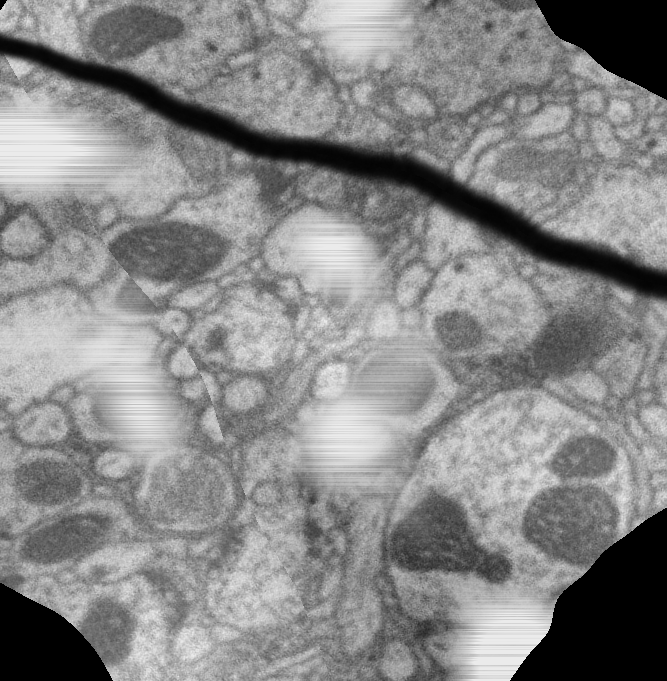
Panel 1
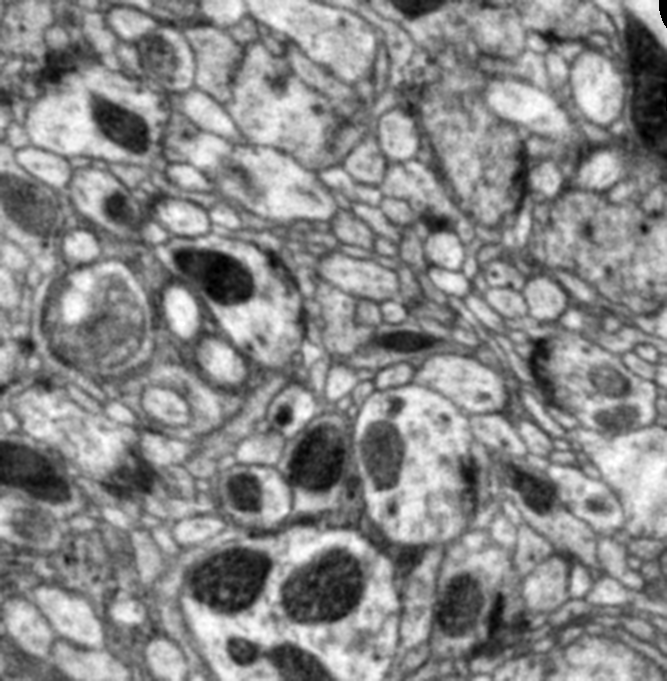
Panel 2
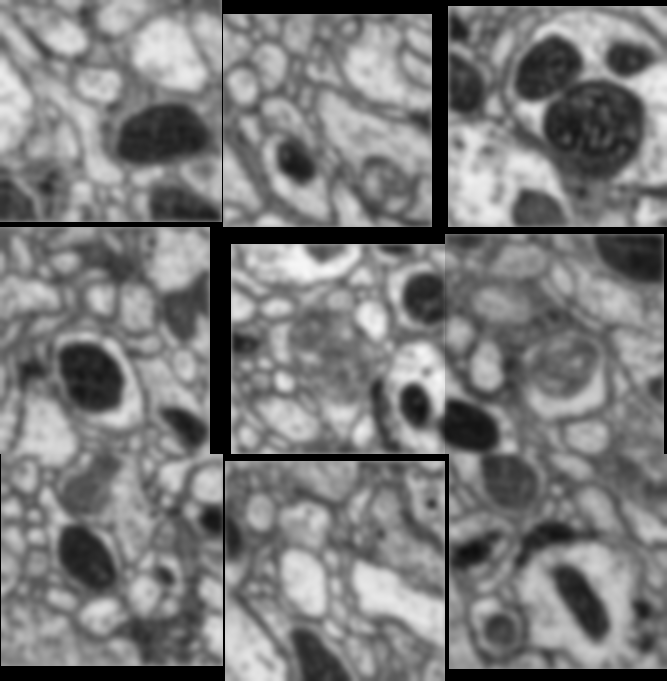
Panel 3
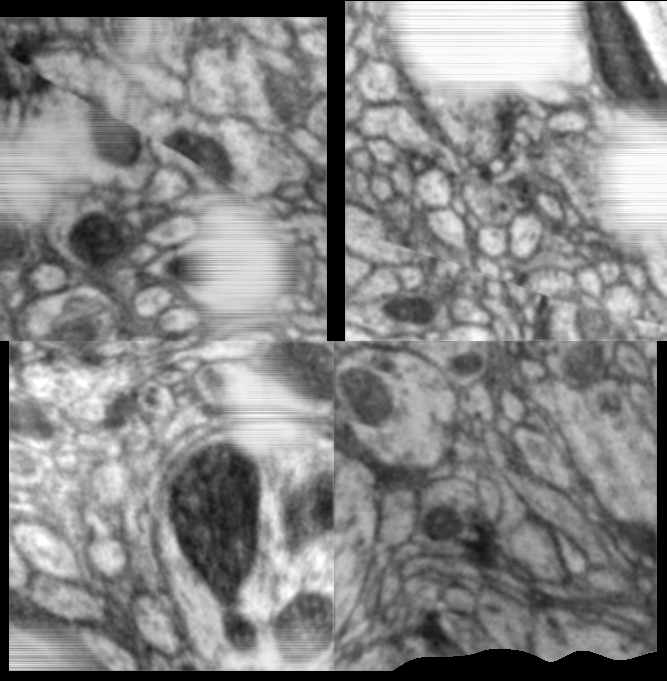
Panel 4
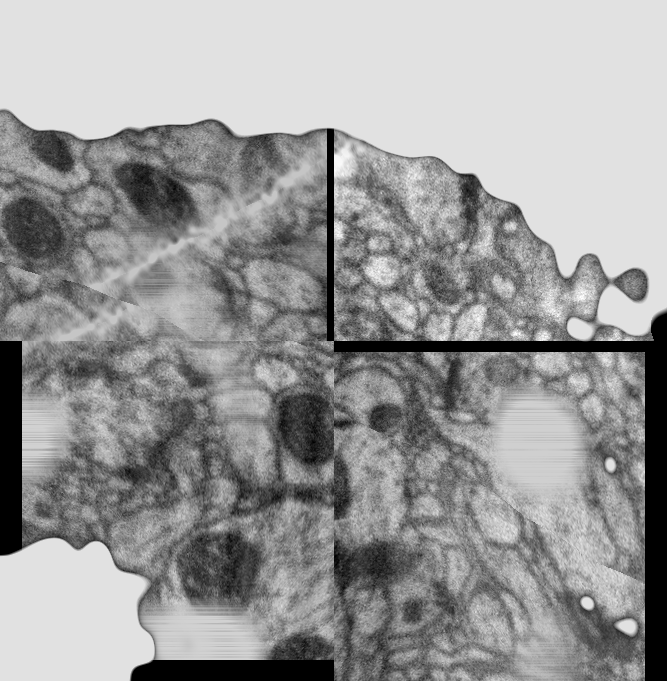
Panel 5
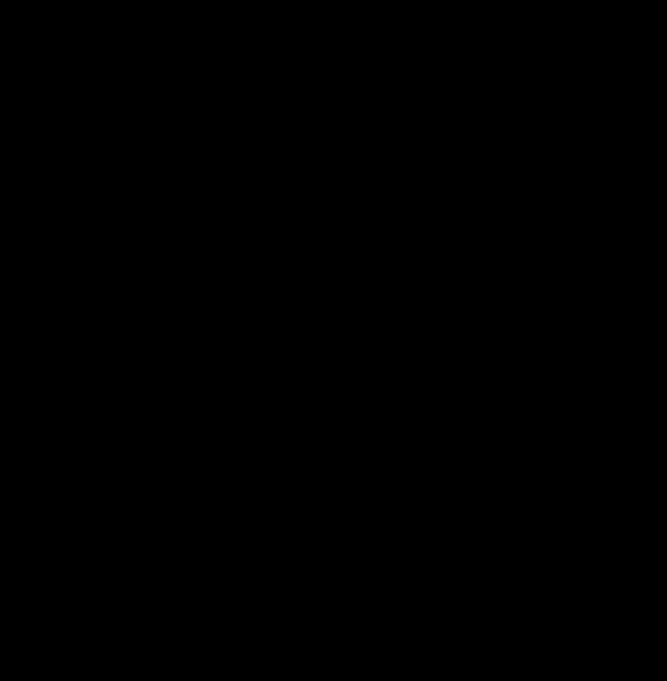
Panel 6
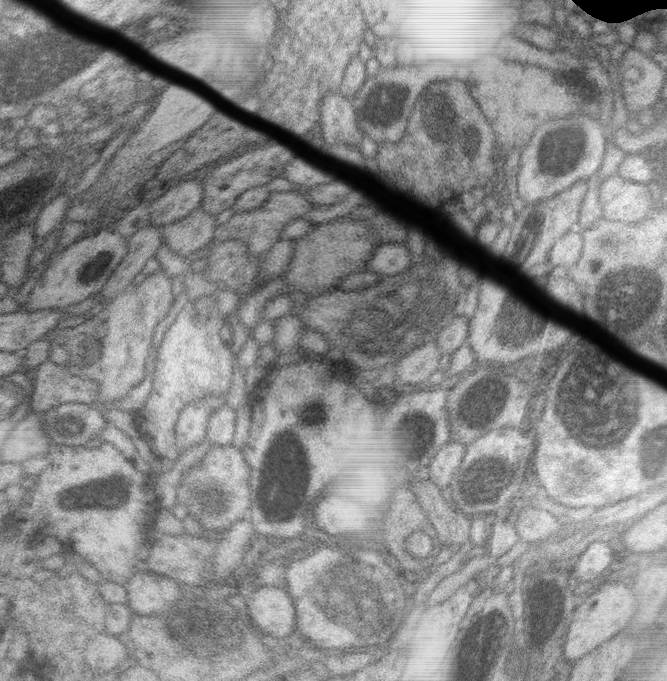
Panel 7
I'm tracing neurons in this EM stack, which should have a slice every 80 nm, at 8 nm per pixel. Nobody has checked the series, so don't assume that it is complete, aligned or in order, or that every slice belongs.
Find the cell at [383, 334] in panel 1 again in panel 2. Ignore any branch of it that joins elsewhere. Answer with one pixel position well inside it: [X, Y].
[340, 382]

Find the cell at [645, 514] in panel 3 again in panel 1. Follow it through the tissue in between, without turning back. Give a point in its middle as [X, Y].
[48, 421]

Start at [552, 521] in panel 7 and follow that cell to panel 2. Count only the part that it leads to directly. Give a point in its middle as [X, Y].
[193, 533]

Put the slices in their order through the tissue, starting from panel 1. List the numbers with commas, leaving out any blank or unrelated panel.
1, 5, 4, 2, 7, 3

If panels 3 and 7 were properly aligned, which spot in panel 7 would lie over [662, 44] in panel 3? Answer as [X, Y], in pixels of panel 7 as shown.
[661, 475]

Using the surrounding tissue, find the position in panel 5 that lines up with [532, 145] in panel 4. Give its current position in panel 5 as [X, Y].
[492, 224]

